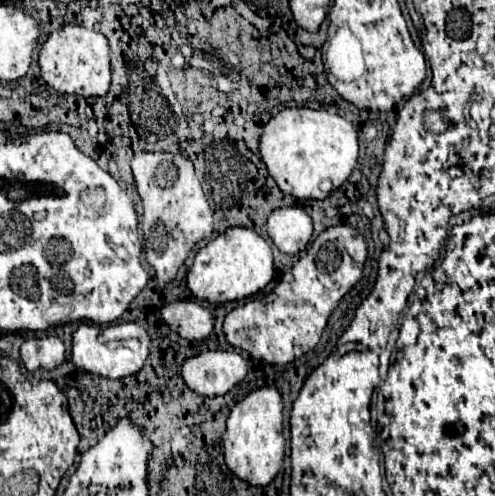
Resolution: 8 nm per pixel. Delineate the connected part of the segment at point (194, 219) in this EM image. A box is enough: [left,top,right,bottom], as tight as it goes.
[131,152,213,290]

